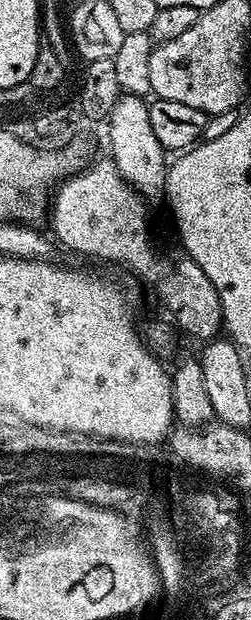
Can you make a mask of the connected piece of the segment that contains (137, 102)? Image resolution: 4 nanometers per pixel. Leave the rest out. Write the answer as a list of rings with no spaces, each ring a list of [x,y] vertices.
[[[121,95],[120,101],[107,118],[106,127],[108,127],[108,148],[112,151],[109,152],[110,159],[114,162],[118,174],[122,174],[124,181],[141,196],[163,197],[170,160],[166,155],[166,149],[160,145],[158,138],[154,138],[145,97]]]

